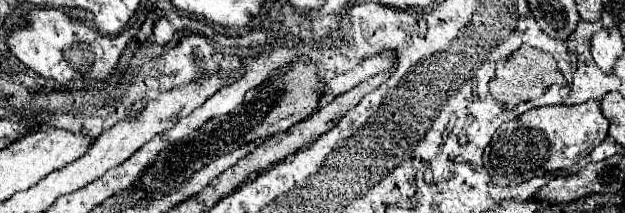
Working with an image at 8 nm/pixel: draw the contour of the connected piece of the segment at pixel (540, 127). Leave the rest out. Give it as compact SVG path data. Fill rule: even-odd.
M590 100L586 104L578 104L578 106L544 106L544 108L534 108L524 112L522 116L502 124L496 134L492 136L490 144L484 150L484 168L496 170L498 174L504 174L504 178L508 176L516 176L520 178L526 176L528 180L538 178L538 176L548 176L556 170L564 170L574 166L576 162L580 162L584 156L588 156L600 142L604 142L608 134L608 120L602 116L600 112L600 104L596 100Z

